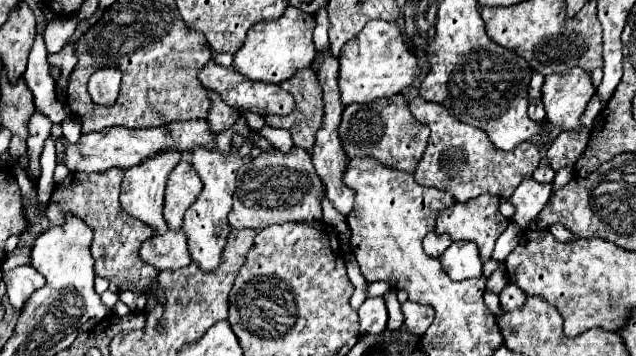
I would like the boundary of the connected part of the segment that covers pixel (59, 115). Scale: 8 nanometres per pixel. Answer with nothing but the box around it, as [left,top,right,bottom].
[23,34,70,124]

